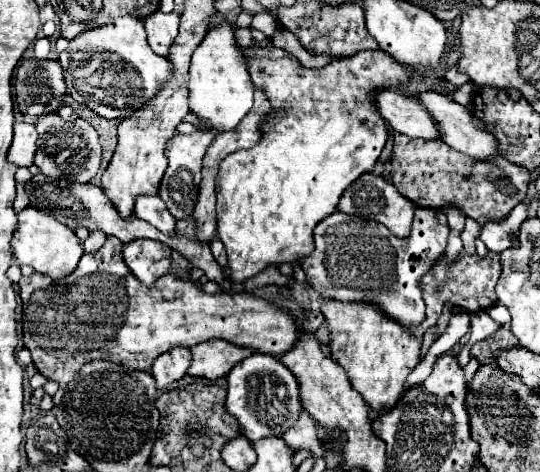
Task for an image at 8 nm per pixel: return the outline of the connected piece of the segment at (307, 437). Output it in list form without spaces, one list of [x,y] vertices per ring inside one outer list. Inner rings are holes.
[[[301,413],[301,419],[289,429],[285,431],[285,435],[281,437],[285,441],[287,447],[291,447],[293,451],[311,451],[315,455],[321,455],[321,441],[315,433],[315,425],[313,419],[309,417],[309,413]]]

